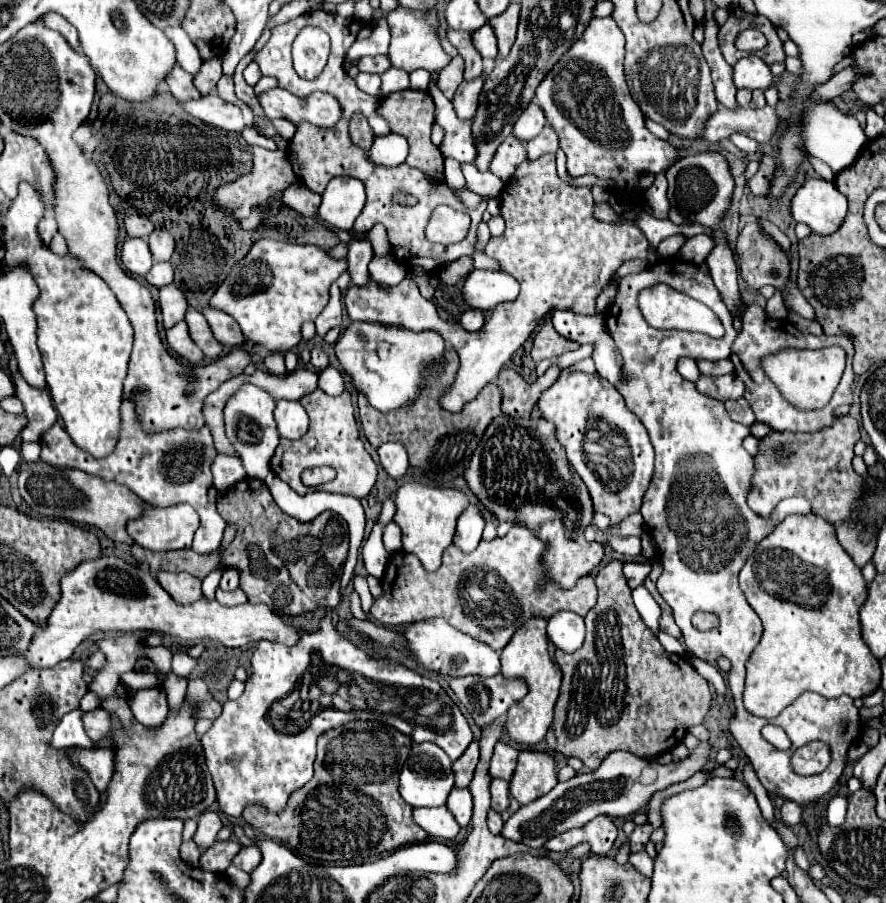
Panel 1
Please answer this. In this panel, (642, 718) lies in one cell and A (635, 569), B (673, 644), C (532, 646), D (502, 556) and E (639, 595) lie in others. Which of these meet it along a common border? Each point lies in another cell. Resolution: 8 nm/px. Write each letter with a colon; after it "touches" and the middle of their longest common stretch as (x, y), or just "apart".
A: touches (626, 578)
B: touches (666, 650)
C: touches (558, 693)
D: touches (596, 597)
E: touches (640, 615)

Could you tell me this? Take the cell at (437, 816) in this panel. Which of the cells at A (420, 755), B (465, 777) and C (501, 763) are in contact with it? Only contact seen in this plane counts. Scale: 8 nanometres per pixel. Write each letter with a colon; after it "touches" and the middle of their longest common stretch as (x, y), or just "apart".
A: touches (429, 807)
B: apart
C: apart

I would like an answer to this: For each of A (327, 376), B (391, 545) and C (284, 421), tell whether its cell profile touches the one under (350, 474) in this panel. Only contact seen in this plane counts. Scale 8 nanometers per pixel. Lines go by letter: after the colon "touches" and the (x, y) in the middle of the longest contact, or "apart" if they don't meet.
A: touches (330, 395)
B: apart
C: touches (308, 421)

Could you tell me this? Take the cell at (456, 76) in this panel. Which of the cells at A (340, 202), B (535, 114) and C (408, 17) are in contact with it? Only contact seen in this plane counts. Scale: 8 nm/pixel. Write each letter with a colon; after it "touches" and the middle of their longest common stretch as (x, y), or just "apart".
A: apart
B: apart
C: touches (446, 65)

